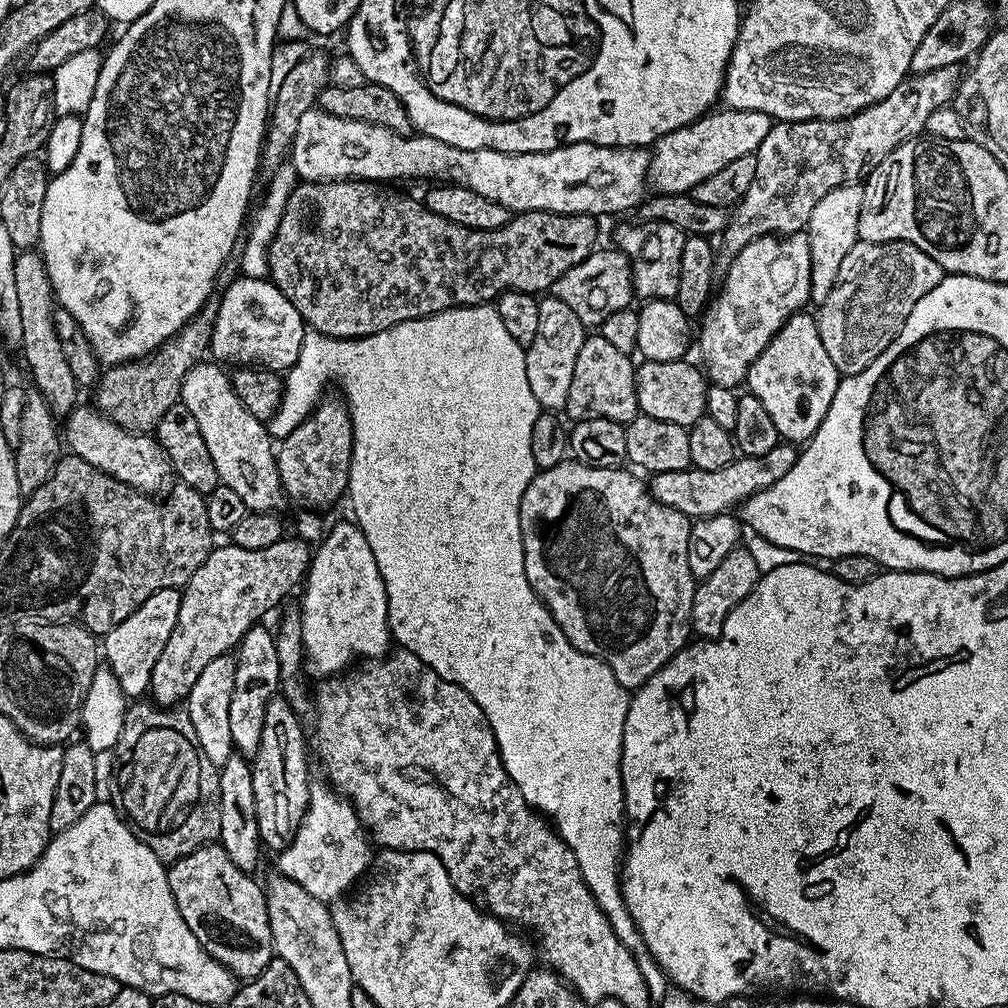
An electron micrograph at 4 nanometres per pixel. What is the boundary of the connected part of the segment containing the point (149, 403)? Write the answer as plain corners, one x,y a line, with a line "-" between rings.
208,299
198,314
188,319
184,329
170,337
151,356
105,367
94,385
95,407
128,432
148,434
156,429
158,422
162,422
162,414
166,414
166,410
179,401
182,382
188,371
209,355
214,318
218,318
219,305
219,299

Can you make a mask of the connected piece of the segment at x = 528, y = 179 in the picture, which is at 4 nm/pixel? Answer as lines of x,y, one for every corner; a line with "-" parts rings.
320,107
311,108
310,110
306,110
306,114
302,114
302,118
298,118
298,130
294,134
294,138
292,139
292,151
290,153
290,165
292,164
292,168
294,171
300,175
299,179
301,181
307,182
309,184
323,184
330,180
366,180
369,182
385,182
384,180
410,180
414,176
417,176
418,179
424,180
426,178
432,178
434,176
448,176
444,178
449,178
455,181
457,185
469,188
470,190
474,190
474,194
482,194
482,198
490,198
490,202
498,202
502,206
506,206
509,210
509,213
512,214
519,214
522,212
561,212
562,214
566,214
569,216
570,214
582,214
583,216
595,216
597,218
603,218
603,216
608,216
611,212
624,212
627,208
635,209
637,205
641,203
645,199
646,192
644,192
644,188
646,189
646,185
648,184
648,167
650,166
650,162
652,161
649,149
647,147
643,148
607,148
606,146
598,146
597,144
562,144
560,147
555,148
554,150
550,150
549,152
499,152
498,150
494,150
493,148
459,148
458,146
450,146
446,142
442,142
438,138
430,138
429,136
422,136
419,134
405,134
402,132
395,132
394,130
390,130
386,126
378,126
377,124
370,124
368,122
358,122
357,120
351,120
350,118
334,118
334,114
326,114
321,110

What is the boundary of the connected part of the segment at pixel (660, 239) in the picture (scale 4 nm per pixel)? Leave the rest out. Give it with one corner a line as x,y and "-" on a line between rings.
640,220
635,223
622,225
614,240
615,247
626,254
632,267
633,293
644,302
675,300
678,294
678,270
682,266
684,232
664,221

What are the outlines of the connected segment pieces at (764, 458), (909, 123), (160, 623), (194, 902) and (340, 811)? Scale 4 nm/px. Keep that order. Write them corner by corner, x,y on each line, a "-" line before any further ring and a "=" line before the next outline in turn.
781,442
774,446
774,450
761,456
737,455
730,466
722,466
722,470
698,470
691,467
657,472
651,477
650,491
655,500
662,502
662,506
678,510
693,521
703,520
706,516
723,516
739,509
754,494
774,486
774,482
778,482
778,478
782,478
782,474
794,466
797,455
795,443
=
946,66
921,76
909,75
898,86
894,86
894,90
890,90
882,102
841,120
790,120
773,123
770,134
766,134
762,146
754,153
758,162
758,170
754,170
754,182
750,182
750,190
746,190
739,204
735,205
728,228
722,233
725,257
736,256
742,246
754,242
760,236
790,236
793,232
801,231
807,225
814,206
818,206
818,202
822,202
830,190
859,181
865,173
881,164
899,144
919,137
924,132
926,118
930,118
934,110
949,107
953,103
961,79
959,67
=
163,588
150,594
150,598
146,598
146,602
142,602
142,606
138,606
138,610
134,610
134,614
126,618
126,622
118,622
114,630
103,633
103,659
104,656
108,659
105,660
106,666
112,671
114,678
118,678
118,686
122,686
125,696
140,698
143,697
140,696
143,692
145,695
149,691
154,662
158,662
170,634
174,634
174,622
178,622
180,594
181,589
178,588
=
218,842
203,844
180,860
171,861
168,868
170,890
182,918
186,918
186,926
194,930
194,938
198,938
210,958
226,966
226,970
230,970
233,976
244,982
264,973
264,967
274,959
268,921
268,897
256,878
255,875
238,870
238,866
234,866
234,861
230,859
230,854
226,854
226,850
=
309,783
306,814
294,839
286,847
279,849
277,856
280,857
276,864
280,867
277,868
279,875
298,882
298,886
314,894
314,898
335,902
357,883
355,880
367,868
369,871
374,851
372,852
373,845
360,823
360,816
352,808
352,803
327,783
319,783

